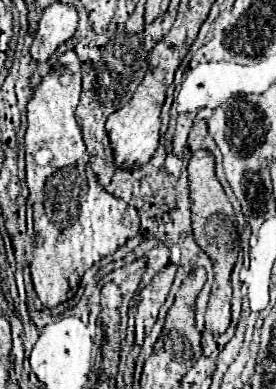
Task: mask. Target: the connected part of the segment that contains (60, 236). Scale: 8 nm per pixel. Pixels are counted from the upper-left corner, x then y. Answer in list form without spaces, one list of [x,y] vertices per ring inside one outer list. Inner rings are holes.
[[[74,50],[64,52],[52,70],[44,76],[40,86],[34,90],[34,98],[28,102],[28,130],[26,130],[26,184],[30,190],[28,200],[34,210],[34,258],[30,262],[32,282],[40,302],[48,308],[54,308],[70,300],[82,274],[94,266],[94,262],[104,256],[114,254],[130,238],[140,232],[140,220],[134,206],[126,204],[120,198],[108,194],[96,180],[90,164],[86,146],[82,140],[82,130],[76,124],[74,110],[80,100],[80,60]]]

